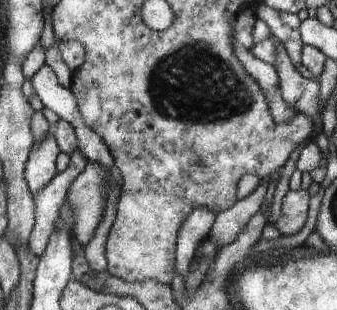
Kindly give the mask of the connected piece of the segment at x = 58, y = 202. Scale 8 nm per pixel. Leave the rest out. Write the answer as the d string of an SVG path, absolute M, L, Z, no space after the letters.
M77 148L70 157L69 167L64 172L55 174L42 190L34 193L36 223L28 239L28 248L37 257L40 258L45 252L50 237L60 222L60 211L68 198L71 182L83 173L86 164L82 151Z

